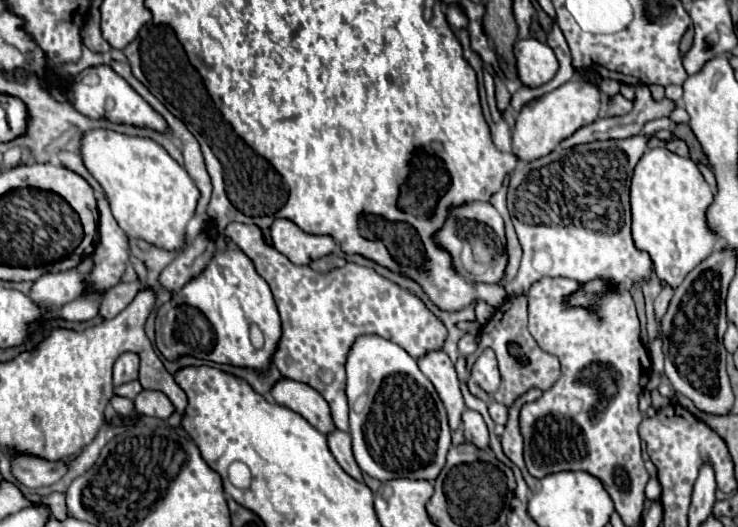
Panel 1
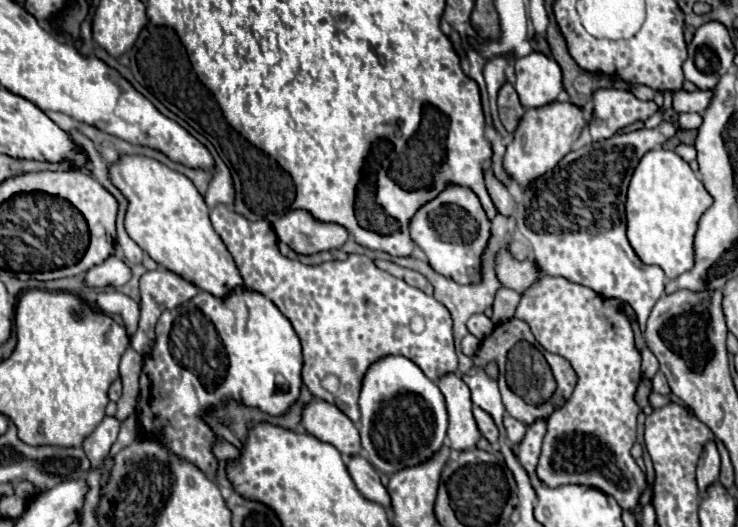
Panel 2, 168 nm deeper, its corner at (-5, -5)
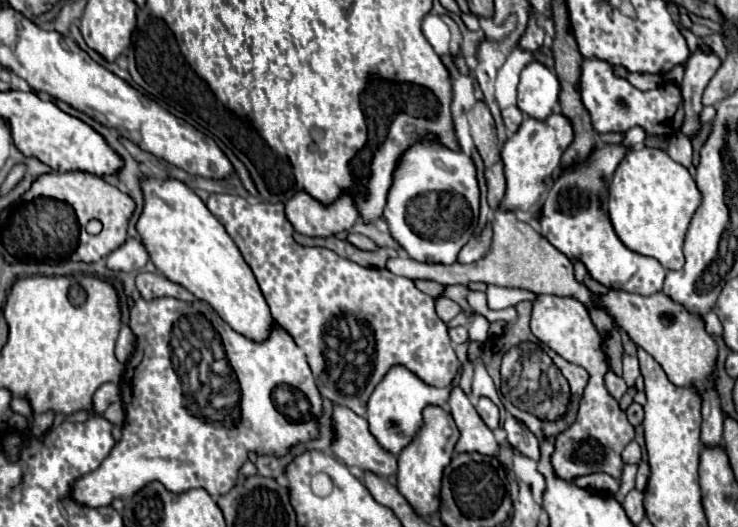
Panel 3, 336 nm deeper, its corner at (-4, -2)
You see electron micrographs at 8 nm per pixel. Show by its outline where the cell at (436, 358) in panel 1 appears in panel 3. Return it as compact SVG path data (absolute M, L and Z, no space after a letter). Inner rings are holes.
M455 387L455 391L451 393L447 407L451 409L455 425L461 431L461 437L455 445L457 453L477 451L483 455L497 455L499 443L495 441L493 431L483 423L483 419L471 405L469 397L459 387Z

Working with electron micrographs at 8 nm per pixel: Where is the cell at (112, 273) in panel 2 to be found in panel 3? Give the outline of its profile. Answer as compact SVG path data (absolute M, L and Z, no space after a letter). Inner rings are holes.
M127 237L127 241L107 257L107 267L113 271L135 271L149 261L149 253L139 237Z

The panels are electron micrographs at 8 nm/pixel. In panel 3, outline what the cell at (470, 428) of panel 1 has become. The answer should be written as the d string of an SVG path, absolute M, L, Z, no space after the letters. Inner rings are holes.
M479 397L477 413L481 415L481 419L485 421L485 425L487 425L489 429L497 429L497 427L499 427L499 409L497 409L497 405L495 405L491 399Z

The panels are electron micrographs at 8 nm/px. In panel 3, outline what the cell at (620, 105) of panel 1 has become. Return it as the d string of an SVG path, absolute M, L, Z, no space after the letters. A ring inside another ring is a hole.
M591 57L583 61L579 87L581 87L583 105L589 111L593 129L597 133L623 133L639 125L641 129L645 129L649 137L661 137L661 135L671 137L681 129L683 97L679 85L673 81L663 83L651 91L639 91L627 79L617 77L607 61Z

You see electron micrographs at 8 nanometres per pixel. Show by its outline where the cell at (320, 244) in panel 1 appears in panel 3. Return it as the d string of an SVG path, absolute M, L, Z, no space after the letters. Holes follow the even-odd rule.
M297 191L287 203L285 213L295 231L307 237L329 237L349 231L359 217L349 191L343 191L333 203L325 205L305 191Z

